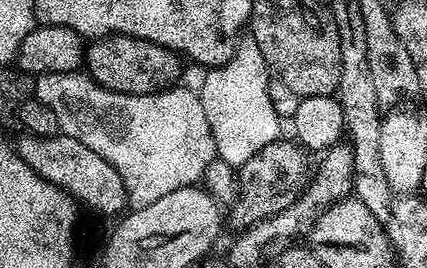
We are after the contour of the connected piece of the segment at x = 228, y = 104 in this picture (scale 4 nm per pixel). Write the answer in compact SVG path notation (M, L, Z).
M240 39L233 58L229 58L229 62L220 68L210 69L206 75L201 99L205 118L209 118L209 126L213 130L218 159L233 166L241 166L249 162L249 158L253 158L259 150L280 139L279 112L267 89L269 69L265 54L261 54L255 40Z

